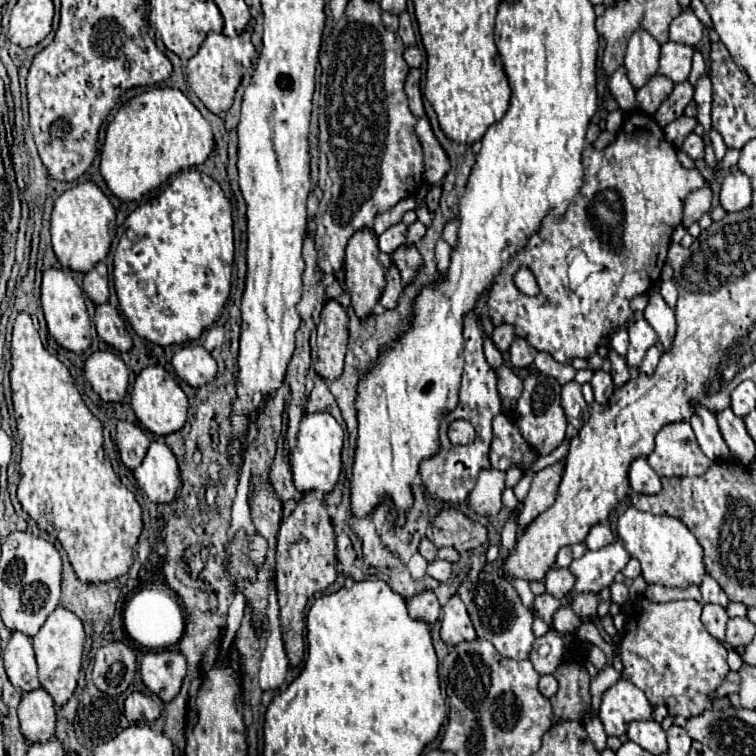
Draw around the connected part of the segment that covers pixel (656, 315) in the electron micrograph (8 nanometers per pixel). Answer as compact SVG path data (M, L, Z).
M661 281L649 291L651 299L649 299L649 305L645 307L645 319L655 329L659 343L663 345L663 351L667 351L667 349L671 349L673 339L675 339L675 313L661 299L659 285L661 285Z

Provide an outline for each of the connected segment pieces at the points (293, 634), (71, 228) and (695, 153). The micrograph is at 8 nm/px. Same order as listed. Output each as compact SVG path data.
M307 491L303 499L297 503L293 513L281 521L279 533L277 533L277 597L279 597L279 609L281 609L281 629L283 629L283 641L285 651L291 665L297 665L303 659L303 629L305 629L305 607L307 601L319 593L325 591L329 585L337 579L337 545L335 545L335 529L331 525L331 517L323 505L323 501L317 499L315 491Z
M93 181L77 183L63 195L59 195L51 215L51 241L59 263L73 271L87 273L95 263L103 261L113 241L111 237L113 221L115 221L115 207Z
M691 133L685 141L683 141L683 145L681 145L681 149L691 157L691 159L703 159L703 139L699 137L699 135L695 135L695 133Z

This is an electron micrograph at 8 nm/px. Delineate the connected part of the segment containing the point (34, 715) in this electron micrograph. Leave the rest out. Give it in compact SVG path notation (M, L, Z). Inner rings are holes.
M43 689L25 693L19 703L21 731L29 743L45 743L55 735L55 703L53 697Z

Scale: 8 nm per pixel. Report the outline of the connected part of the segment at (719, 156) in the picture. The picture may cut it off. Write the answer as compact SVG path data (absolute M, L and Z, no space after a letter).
M713 128L711 129L711 131L709 132L709 136L712 141L712 147L713 147L717 162L720 162L725 156L727 147L724 144L721 135L715 129Z

